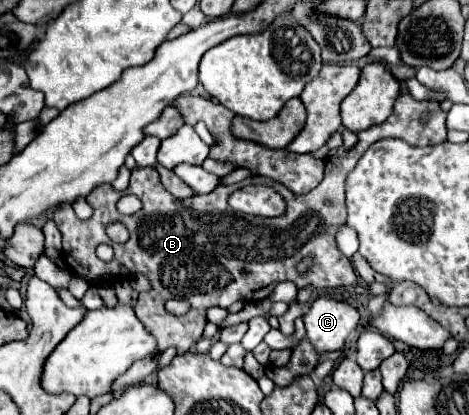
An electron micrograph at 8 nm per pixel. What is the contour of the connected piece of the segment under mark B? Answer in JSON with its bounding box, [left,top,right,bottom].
[55,93,445,355]

